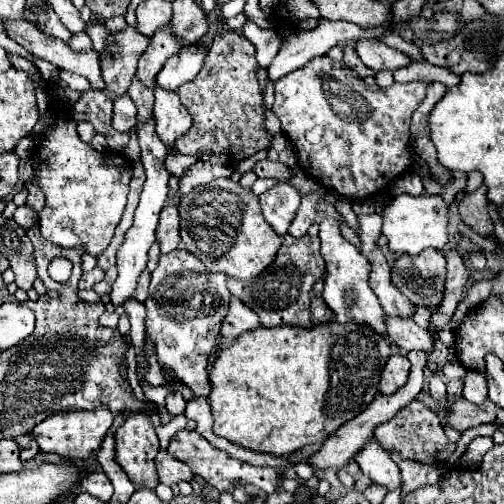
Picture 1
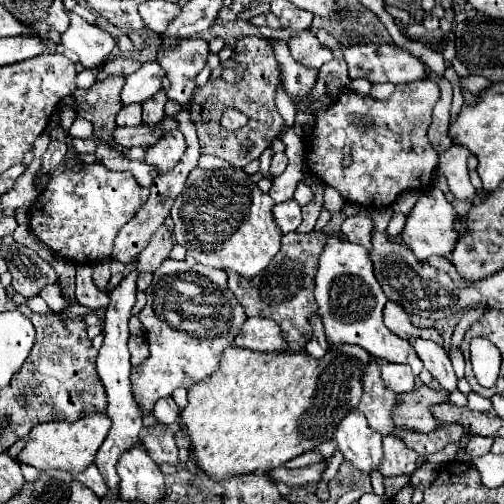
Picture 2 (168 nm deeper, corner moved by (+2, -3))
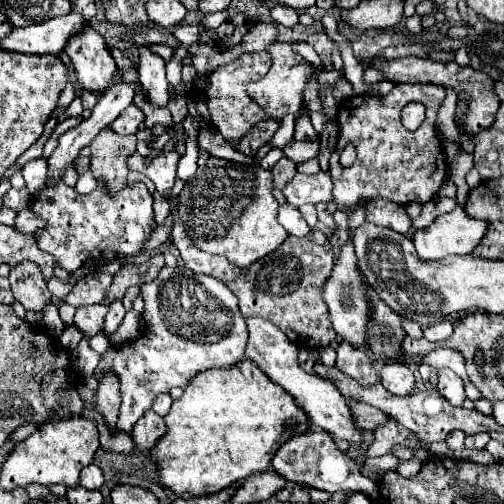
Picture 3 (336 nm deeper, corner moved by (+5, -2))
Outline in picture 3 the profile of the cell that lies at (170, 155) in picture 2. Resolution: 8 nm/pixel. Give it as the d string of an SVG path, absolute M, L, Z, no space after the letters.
M168 150L168 152L156 156L156 158L148 160L148 162L146 162L144 156L140 156L136 152L136 154L132 154L128 158L128 168L146 174L156 184L156 190L160 194L164 194L166 190L170 190L174 186L178 160L180 160L180 154L176 150Z

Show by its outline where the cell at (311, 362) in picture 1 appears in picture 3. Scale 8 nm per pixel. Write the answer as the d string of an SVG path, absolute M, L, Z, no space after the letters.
M248 358L238 366L196 374L164 422L168 432L154 446L152 460L160 464L162 484L176 496L216 494L236 480L264 472L282 442L310 432L310 418L298 402L282 386L270 382Z

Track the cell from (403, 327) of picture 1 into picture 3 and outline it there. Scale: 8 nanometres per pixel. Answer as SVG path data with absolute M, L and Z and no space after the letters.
M448 368L438 370L438 384L436 384L438 392L454 406L462 406L466 394L464 394L464 386L462 380Z

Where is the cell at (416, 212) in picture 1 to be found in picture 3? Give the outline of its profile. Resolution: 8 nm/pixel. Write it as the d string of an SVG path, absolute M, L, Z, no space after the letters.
M456 206L452 212L440 214L430 226L416 230L412 242L420 260L442 260L452 254L470 254L486 228L486 222L470 218L462 206Z

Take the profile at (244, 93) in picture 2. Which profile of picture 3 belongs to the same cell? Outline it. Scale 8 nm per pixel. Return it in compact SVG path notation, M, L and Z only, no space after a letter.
M286 42L272 44L268 48L268 54L272 56L272 68L270 68L270 72L262 80L250 82L248 94L250 94L250 98L254 98L254 102L258 102L258 106L262 106L262 110L266 110L266 116L270 120L282 122L284 114L298 114L298 110L300 110L300 106L304 102L302 92L304 92L306 78L312 72L312 64L306 62L296 52L292 52L290 44L286 44Z

